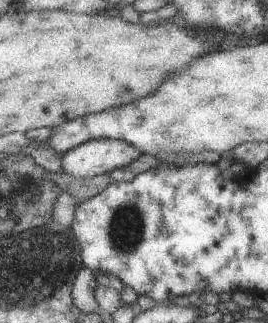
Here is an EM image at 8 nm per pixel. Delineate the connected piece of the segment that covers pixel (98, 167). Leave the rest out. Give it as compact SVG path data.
M92 139L66 151L61 158L61 167L70 176L92 178L126 166L140 155L135 146L120 139Z

